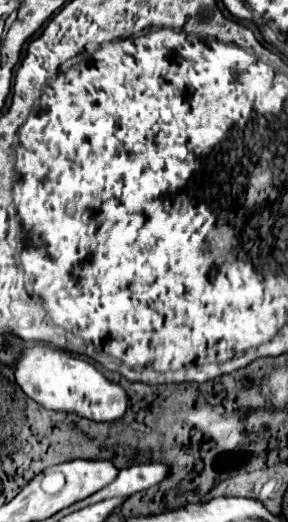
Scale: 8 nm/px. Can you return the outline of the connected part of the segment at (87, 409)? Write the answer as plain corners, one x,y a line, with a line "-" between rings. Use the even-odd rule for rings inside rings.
30,345
22,349
16,367
16,381
30,399
44,405
46,409
72,411
94,421
116,421
126,413
126,393
120,385
108,381
88,361
48,345

